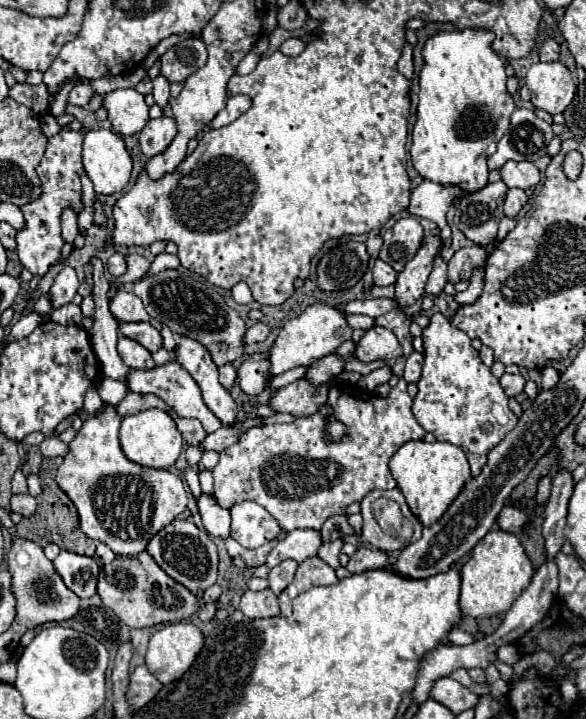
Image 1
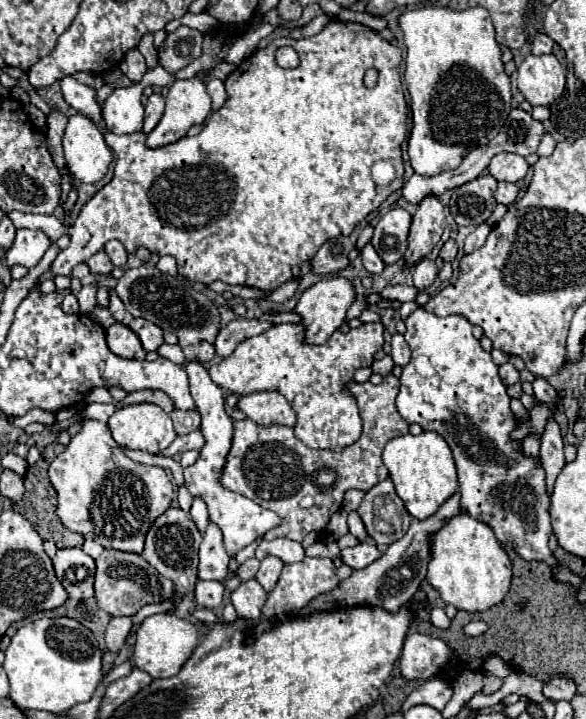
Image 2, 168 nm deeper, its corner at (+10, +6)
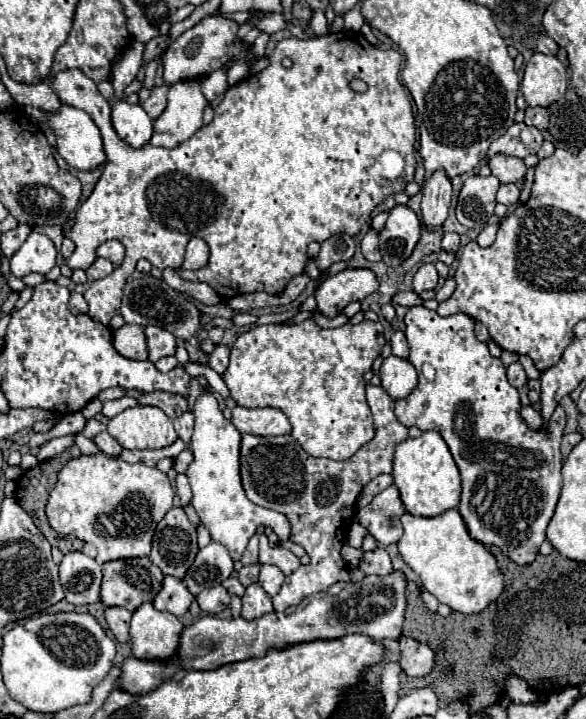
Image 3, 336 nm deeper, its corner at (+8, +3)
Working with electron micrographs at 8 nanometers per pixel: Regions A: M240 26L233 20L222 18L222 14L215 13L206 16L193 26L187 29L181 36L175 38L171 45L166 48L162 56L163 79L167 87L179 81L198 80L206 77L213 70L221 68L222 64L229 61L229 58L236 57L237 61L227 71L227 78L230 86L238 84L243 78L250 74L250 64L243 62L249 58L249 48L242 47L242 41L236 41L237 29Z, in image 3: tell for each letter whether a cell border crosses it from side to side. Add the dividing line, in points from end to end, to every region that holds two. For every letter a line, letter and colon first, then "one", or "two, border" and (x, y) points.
A: one

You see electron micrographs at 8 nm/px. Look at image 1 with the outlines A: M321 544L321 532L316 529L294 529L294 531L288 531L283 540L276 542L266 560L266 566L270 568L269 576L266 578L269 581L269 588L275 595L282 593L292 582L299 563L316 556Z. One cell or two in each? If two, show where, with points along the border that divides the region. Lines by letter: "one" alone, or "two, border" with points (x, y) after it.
A: two, border (298, 563), (292, 558), (286, 558), (270, 568)

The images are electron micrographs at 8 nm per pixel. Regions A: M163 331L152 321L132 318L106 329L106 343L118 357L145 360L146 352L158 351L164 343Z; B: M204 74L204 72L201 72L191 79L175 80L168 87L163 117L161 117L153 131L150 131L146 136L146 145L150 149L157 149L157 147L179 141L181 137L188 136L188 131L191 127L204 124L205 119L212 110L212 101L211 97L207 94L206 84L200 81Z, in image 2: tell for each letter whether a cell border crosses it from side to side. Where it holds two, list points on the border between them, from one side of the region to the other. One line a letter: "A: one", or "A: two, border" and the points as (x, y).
A: two, border (127, 321), (127, 325), (146, 351)
B: one

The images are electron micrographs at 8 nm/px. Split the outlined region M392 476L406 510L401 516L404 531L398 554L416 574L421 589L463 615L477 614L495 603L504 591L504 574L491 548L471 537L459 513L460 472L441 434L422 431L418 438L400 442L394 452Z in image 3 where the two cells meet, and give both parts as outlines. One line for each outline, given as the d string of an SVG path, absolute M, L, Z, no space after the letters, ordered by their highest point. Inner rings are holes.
M422 431L422 434L418 438L408 437L407 440L400 442L394 452L392 476L394 485L399 489L400 498L405 510L412 516L433 517L443 514L446 510L458 509L462 494L460 472L456 466L455 459L449 451L449 447L439 432Z
M459 509L446 510L433 517L412 516L405 512L401 516L401 522L404 531L397 545L398 554L416 574L421 589L433 594L439 603L463 615L477 614L499 599L504 591L504 574L491 548L471 537Z

